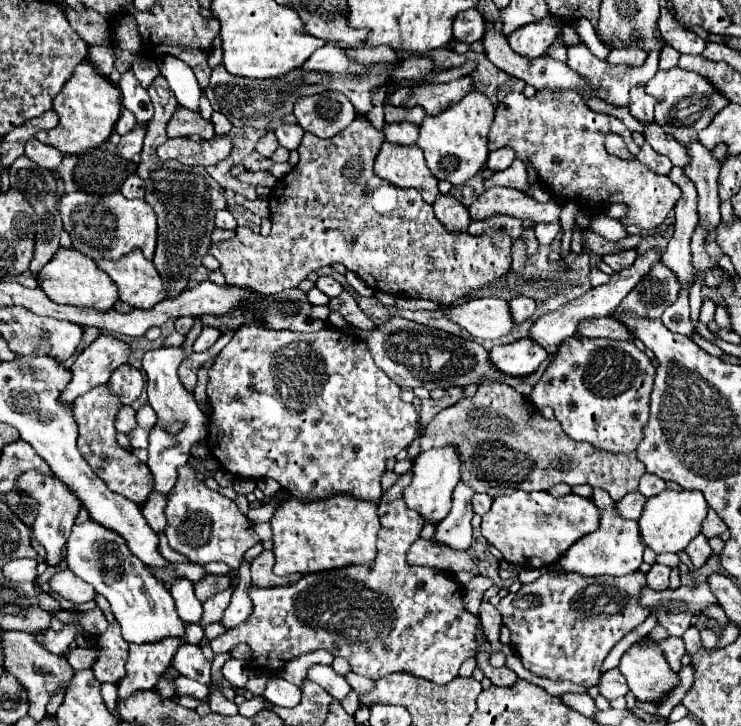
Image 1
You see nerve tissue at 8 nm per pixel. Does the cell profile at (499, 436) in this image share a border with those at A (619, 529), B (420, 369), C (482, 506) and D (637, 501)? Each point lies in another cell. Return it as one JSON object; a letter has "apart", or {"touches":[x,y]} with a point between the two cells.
{"A":{"touches":[606,491]},"B":{"touches":[490,381]},"C":{"touches":[486,493]},"D":{"touches":[626,494]}}

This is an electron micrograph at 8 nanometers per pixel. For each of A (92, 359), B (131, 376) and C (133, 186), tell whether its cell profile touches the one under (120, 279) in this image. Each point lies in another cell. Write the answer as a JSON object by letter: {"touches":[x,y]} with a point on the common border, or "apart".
{"A":"apart","B":"apart","C":"apart"}

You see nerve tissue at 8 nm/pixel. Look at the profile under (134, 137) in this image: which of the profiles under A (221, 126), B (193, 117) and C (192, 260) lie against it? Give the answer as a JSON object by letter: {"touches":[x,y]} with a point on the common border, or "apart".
{"A":"apart","B":"apart","C":{"touches":[144,139]}}

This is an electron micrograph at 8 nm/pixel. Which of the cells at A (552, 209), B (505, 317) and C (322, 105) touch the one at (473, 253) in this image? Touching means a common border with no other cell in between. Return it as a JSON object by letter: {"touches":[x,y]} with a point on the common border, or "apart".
{"A":{"touches":[469,213]},"B":{"touches":[455,302]},"C":{"touches":[332,136]}}

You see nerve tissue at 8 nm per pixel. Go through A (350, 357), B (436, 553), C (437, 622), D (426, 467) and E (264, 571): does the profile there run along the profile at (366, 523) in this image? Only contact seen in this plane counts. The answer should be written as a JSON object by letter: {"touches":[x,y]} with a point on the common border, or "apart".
{"A":{"touches":[332,494]},"B":"apart","C":{"touches":[361,563]},"D":"apart","E":{"touches":[282,575]}}

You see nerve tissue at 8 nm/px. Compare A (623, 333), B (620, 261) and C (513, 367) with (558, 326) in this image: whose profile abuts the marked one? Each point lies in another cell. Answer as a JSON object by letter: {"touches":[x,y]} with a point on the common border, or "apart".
{"A":{"touches":[591,318]},"B":{"touches":[628,266]},"C":{"touches":[540,343]}}

